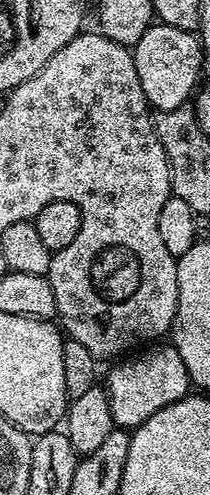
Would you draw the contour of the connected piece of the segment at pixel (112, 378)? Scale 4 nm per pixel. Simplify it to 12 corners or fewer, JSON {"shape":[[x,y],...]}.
{"shape":[[147,345],[111,365],[115,427],[144,424],[191,393],[174,345]]}

